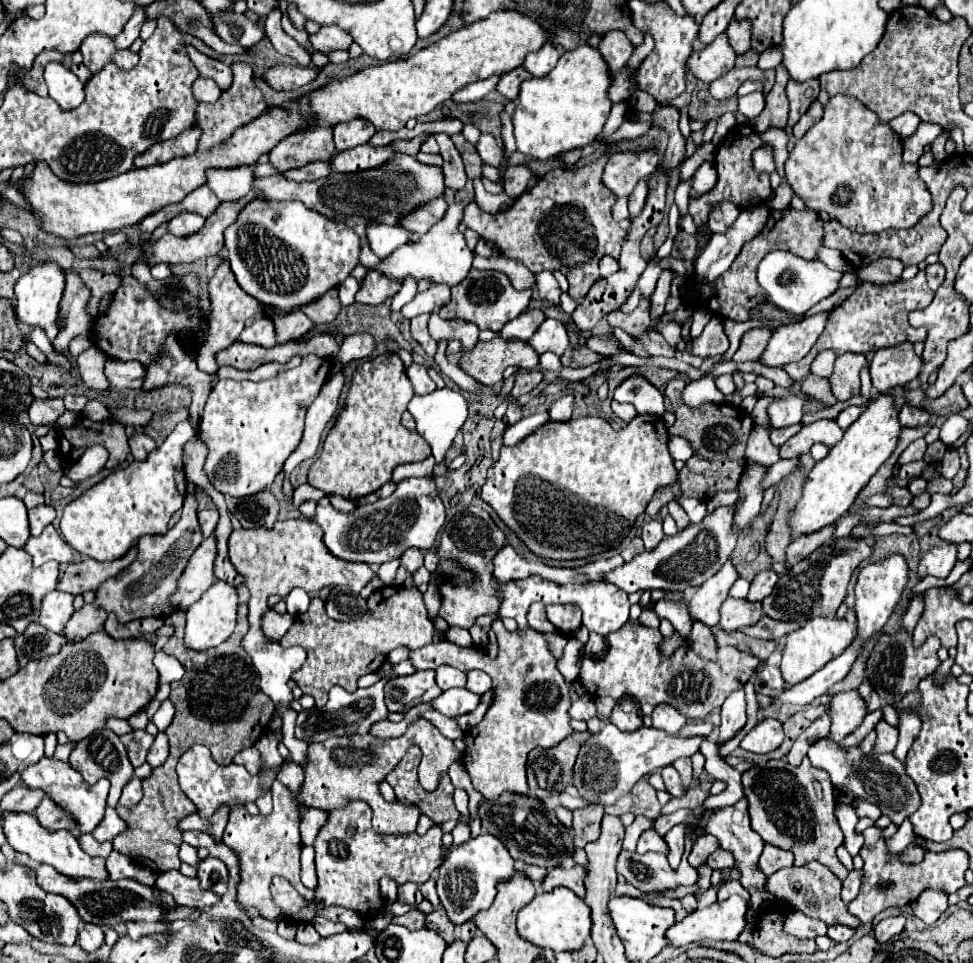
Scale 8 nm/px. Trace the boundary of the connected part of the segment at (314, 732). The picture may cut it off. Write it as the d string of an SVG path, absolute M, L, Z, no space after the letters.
M405 660L394 666L393 673L389 677L381 679L368 689L356 689L354 693L348 693L342 687L334 687L330 691L328 703L322 709L314 707L310 711L298 713L294 735L306 743L320 743L320 741L326 741L328 737L338 737L338 735L354 735L354 733L366 735L372 723L382 721L388 715L388 709L384 705L384 686L391 676L407 676L415 672L410 660Z

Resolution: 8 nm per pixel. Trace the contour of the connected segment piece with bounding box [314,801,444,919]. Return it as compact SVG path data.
M350 801L342 809L328 811L328 821L316 835L314 853L316 853L316 871L318 871L316 899L322 901L324 905L338 905L338 907L352 909L362 919L372 919L382 913L380 907L382 877L392 877L398 885L406 882L422 885L431 878L434 869L442 865L444 859L442 829L430 827L428 833L422 837L416 833L372 837L368 803Z

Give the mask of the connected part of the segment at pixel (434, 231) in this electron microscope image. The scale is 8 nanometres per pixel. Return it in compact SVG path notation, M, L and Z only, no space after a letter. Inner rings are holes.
M466 197L460 203L450 205L446 215L426 235L422 235L416 243L408 243L408 245L398 247L390 257L386 257L374 269L378 273L382 273L384 277L388 277L392 281L400 281L400 283L404 283L406 277L412 277L416 281L420 281L420 277L428 277L432 283L446 283L450 287L458 285L472 269L472 257L474 257L474 253L466 247L464 235L458 229L462 221L462 211L464 211L466 203L470 203L470 201L472 199Z

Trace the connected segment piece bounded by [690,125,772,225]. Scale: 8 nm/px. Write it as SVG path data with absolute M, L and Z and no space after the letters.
M738 125L724 137L724 141L716 147L716 157L714 157L716 171L718 171L716 187L710 193L690 201L690 215L696 225L704 225L708 221L708 213L712 211L712 207L718 201L732 201L738 207L748 207L748 205L754 205L756 201L766 203L766 199L772 195L768 175L762 175L762 173L754 171L754 167L752 167L752 153L762 145L764 145L764 141L758 137L758 133L750 125Z

